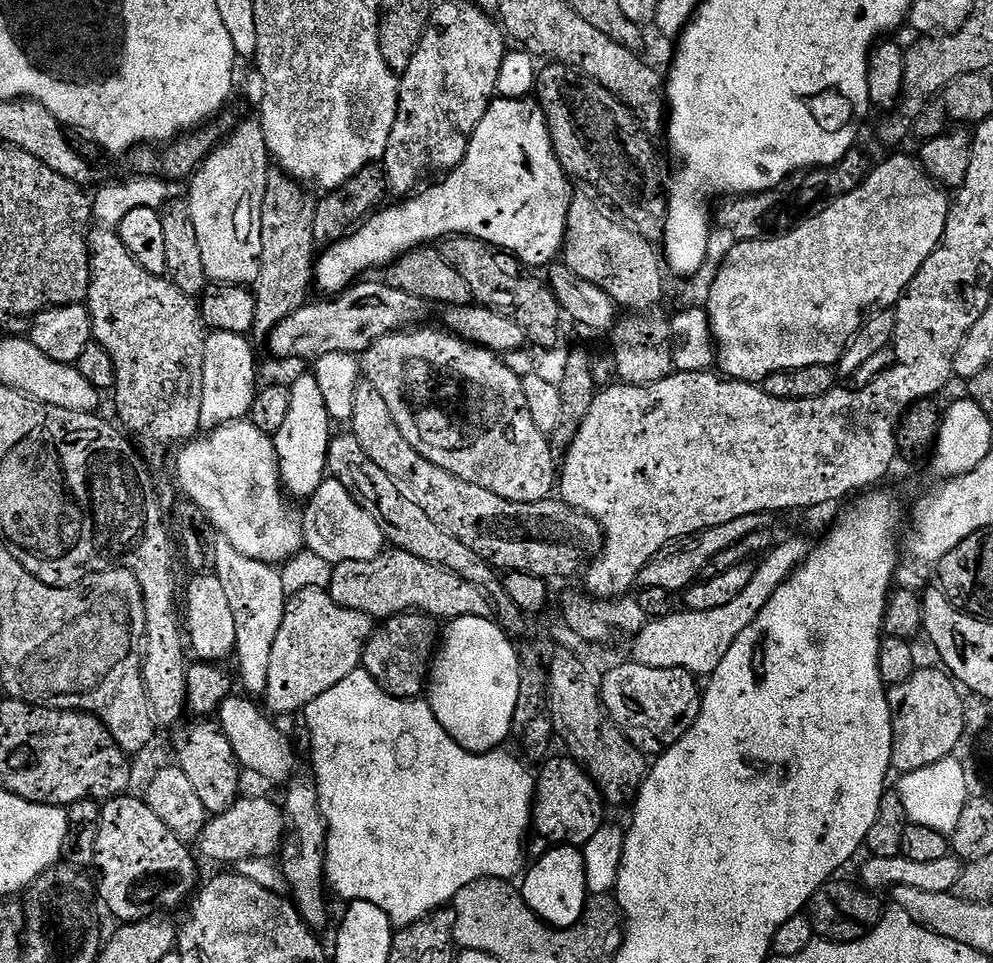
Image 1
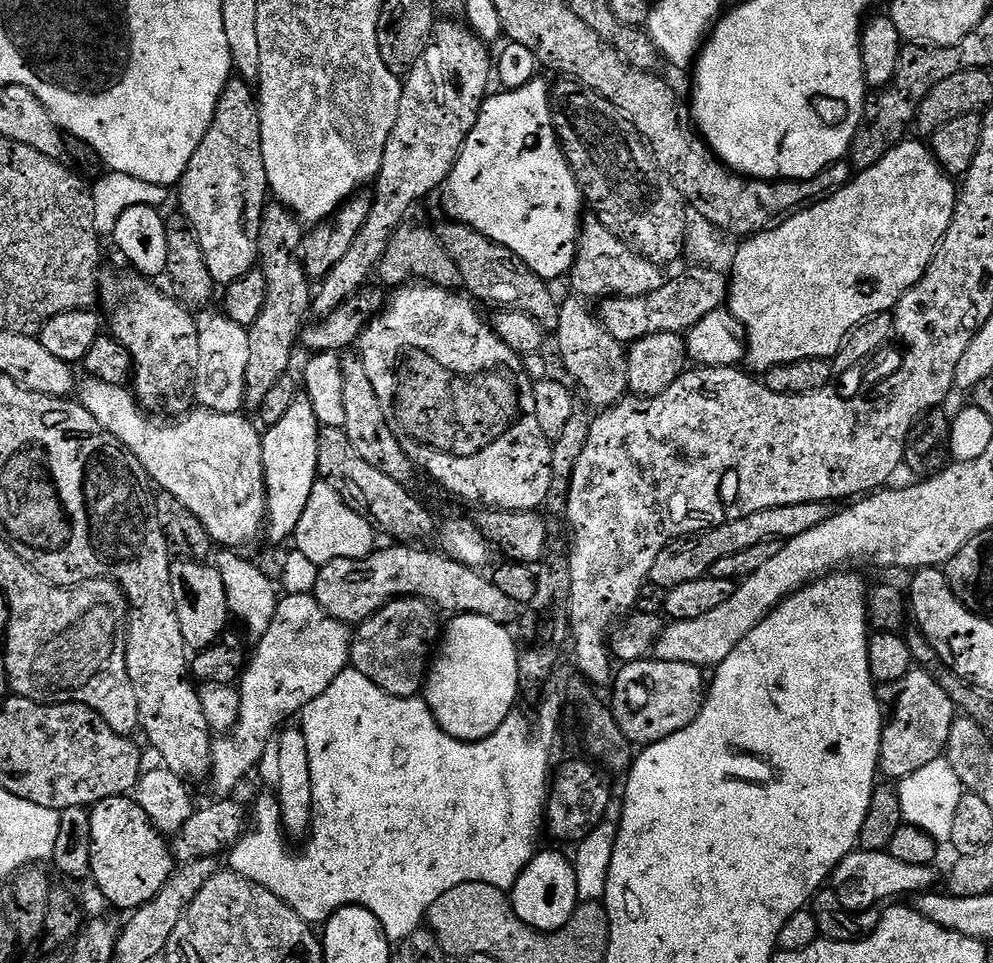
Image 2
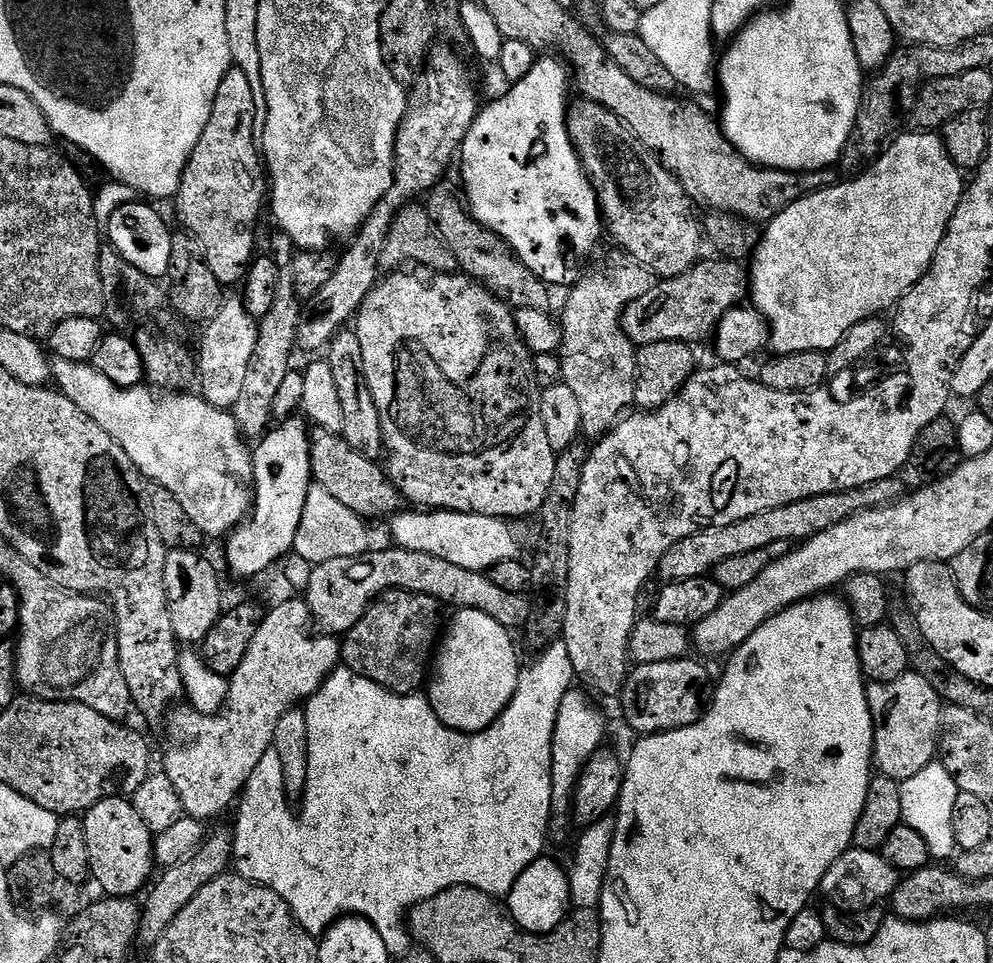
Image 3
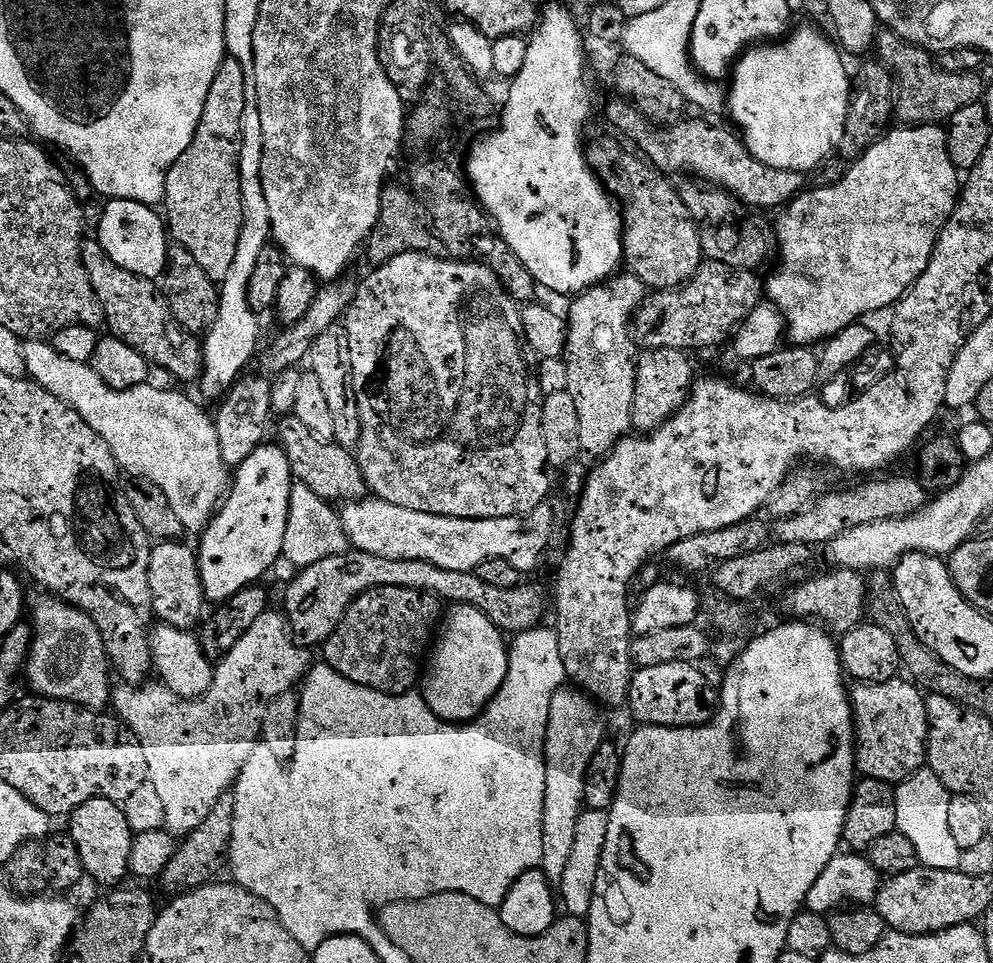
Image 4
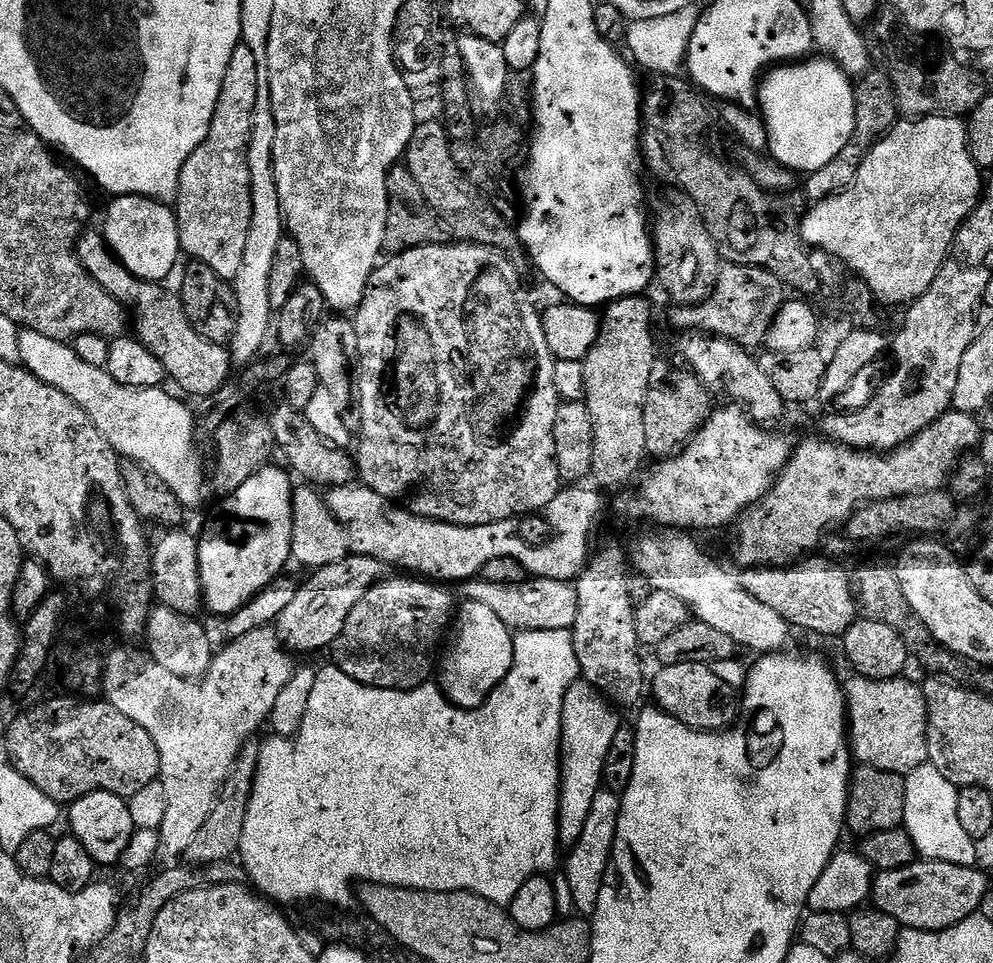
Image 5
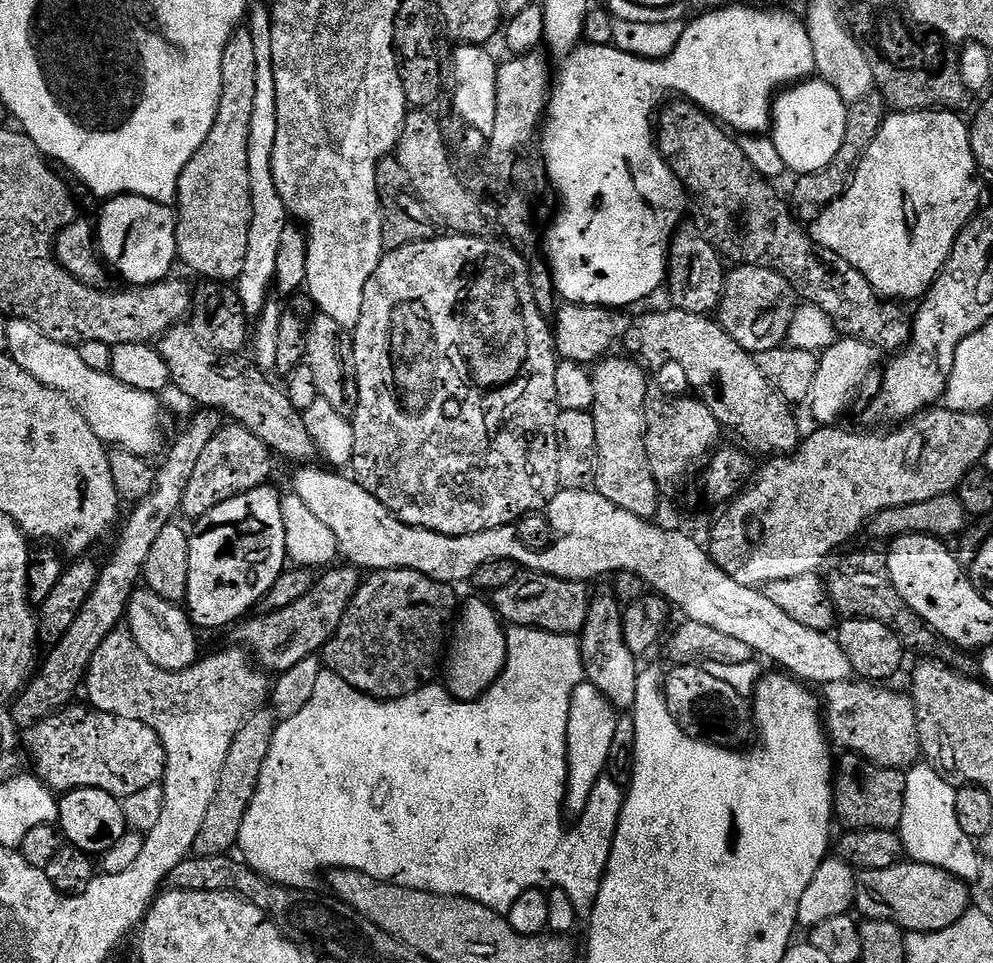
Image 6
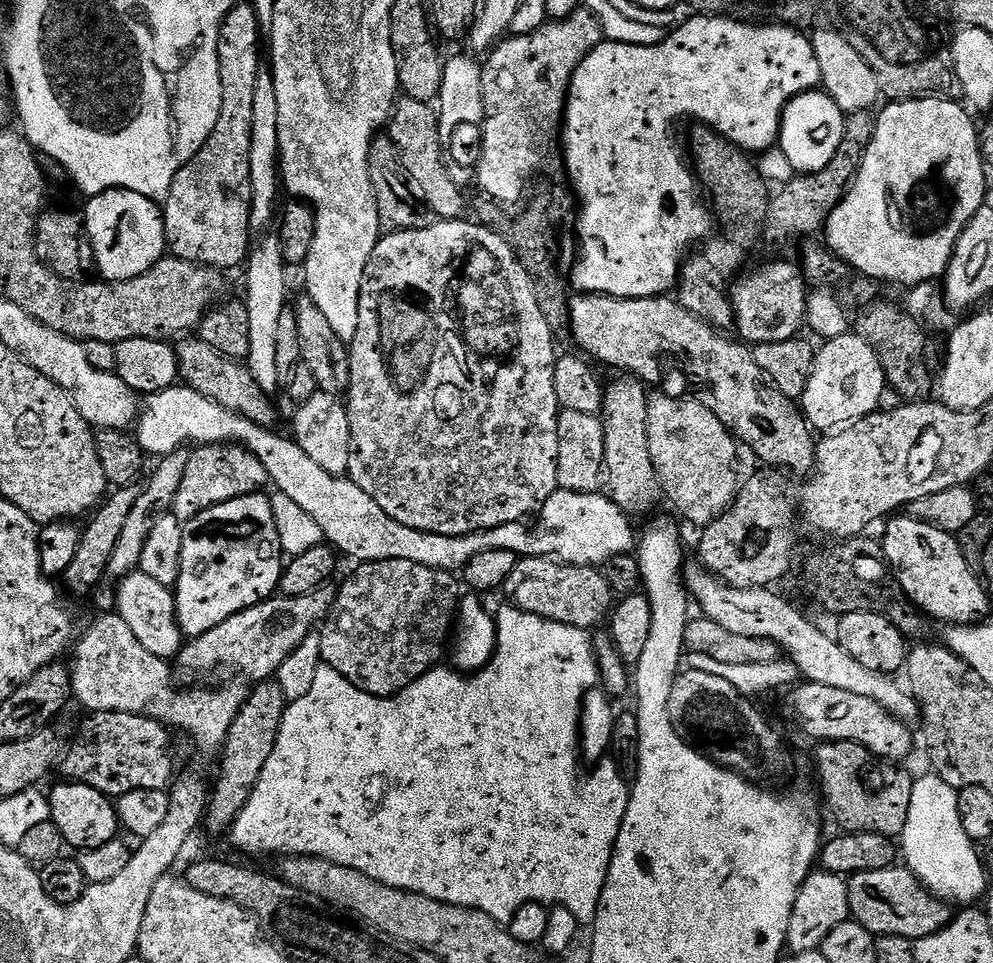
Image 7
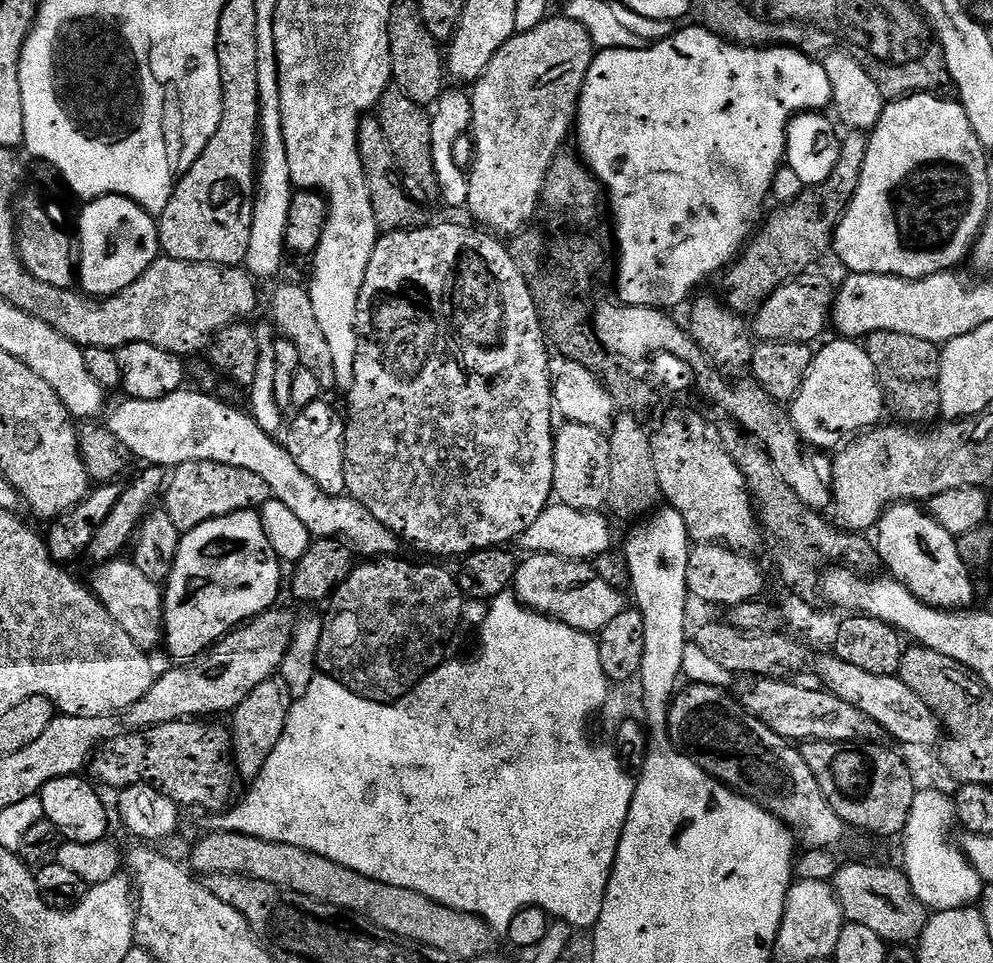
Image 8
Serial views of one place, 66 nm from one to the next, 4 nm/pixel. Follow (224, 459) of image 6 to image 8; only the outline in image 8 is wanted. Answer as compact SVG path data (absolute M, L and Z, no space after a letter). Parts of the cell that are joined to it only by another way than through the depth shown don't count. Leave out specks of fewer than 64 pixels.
M195 460L178 465L171 473L162 493L162 511L170 514L170 522L174 522L174 526L178 526L183 534L194 530L194 526L202 526L202 522L210 522L226 514L259 510L271 499L273 494L270 486L266 486L258 474L238 466Z

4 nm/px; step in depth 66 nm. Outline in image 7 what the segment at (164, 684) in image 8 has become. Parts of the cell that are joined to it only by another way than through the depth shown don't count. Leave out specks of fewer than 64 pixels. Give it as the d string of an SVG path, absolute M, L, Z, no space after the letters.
M325 586L305 596L281 595L279 598L263 600L261 604L226 618L226 622L218 622L214 630L191 637L181 647L179 656L175 657L175 667L184 672L224 672L227 668L233 668L245 676L245 681L267 681L275 677L282 662L286 662L286 658L290 658L290 654L302 646L302 642L317 627L316 623L327 612L329 615L333 611L336 594L335 587Z

